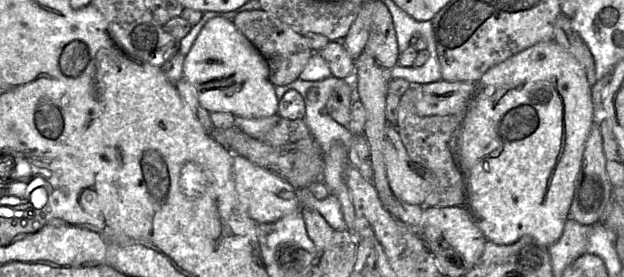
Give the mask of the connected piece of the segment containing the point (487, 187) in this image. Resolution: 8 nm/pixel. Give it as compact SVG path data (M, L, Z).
M554 40L539 42L511 56L491 67L475 83L474 92L457 119L457 126L450 141L450 149L463 180L463 207L488 241L497 245L510 245L523 236L530 236L543 247L549 248L562 236L565 222L569 218L586 142L591 129L597 125L591 88L592 85L588 81L586 72L577 59Z

